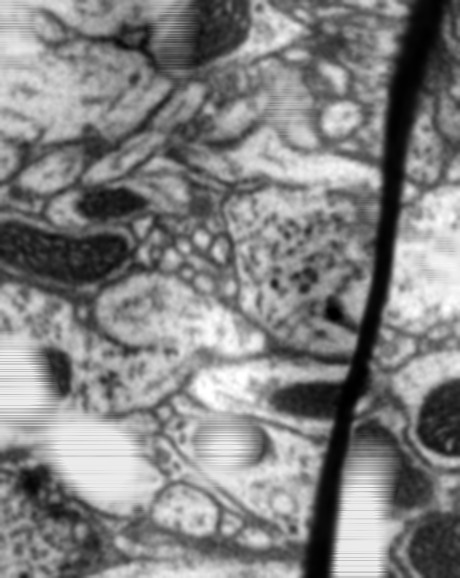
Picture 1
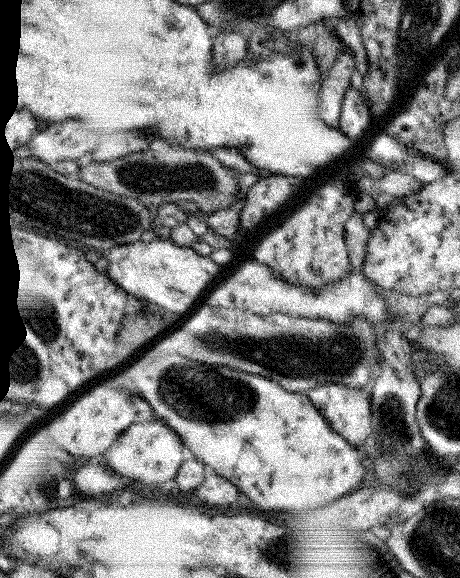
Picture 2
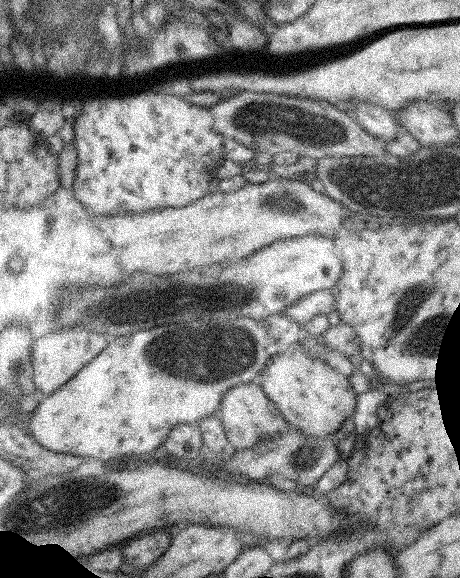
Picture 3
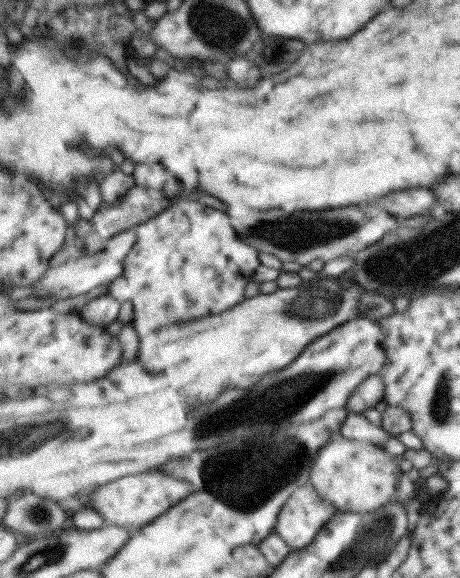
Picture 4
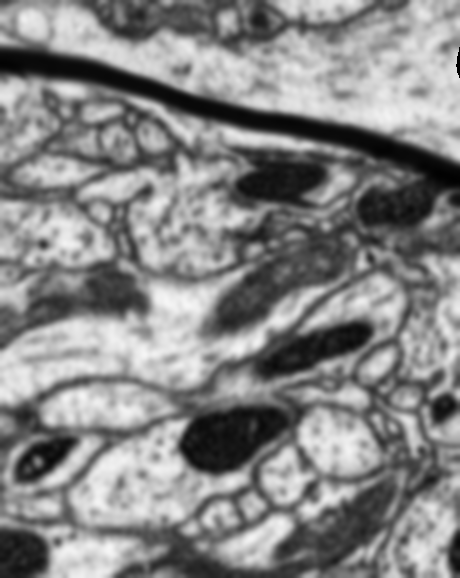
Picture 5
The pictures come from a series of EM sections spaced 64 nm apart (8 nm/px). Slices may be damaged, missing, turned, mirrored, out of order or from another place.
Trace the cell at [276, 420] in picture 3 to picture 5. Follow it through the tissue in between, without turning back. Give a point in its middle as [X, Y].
[288, 479]

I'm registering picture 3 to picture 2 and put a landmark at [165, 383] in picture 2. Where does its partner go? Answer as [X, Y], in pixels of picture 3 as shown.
[251, 349]

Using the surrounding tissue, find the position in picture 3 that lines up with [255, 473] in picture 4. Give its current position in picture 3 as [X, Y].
[196, 354]

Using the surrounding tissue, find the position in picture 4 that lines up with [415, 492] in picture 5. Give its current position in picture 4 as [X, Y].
[428, 505]

